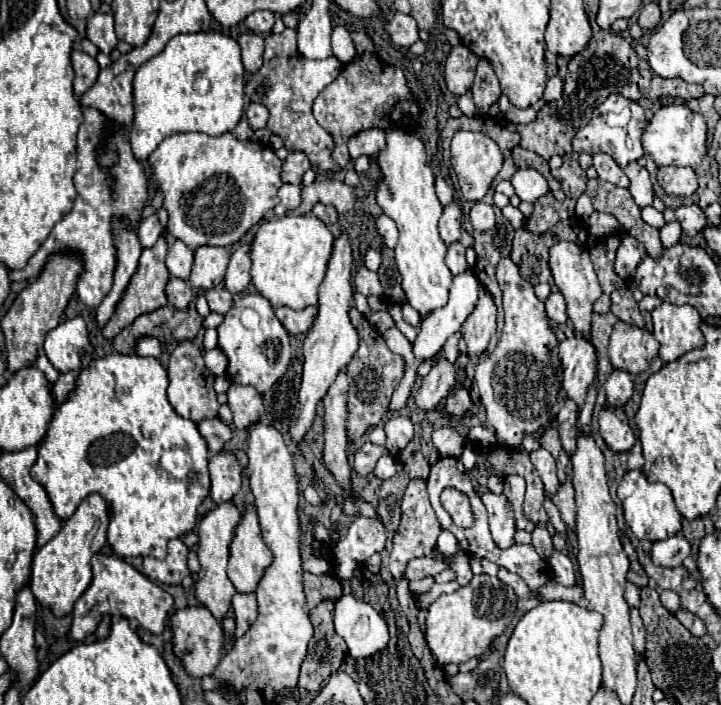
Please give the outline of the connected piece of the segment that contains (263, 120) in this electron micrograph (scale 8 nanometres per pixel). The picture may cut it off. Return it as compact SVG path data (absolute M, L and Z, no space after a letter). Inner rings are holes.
M250 103L248 111L246 111L246 117L248 117L252 129L262 129L262 127L266 127L266 123L268 123L270 111L268 111L266 105L262 105L262 103Z

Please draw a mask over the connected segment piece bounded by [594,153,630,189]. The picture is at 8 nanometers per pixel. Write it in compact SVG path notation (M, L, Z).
M596 153L594 155L594 169L596 169L598 177L604 179L604 181L608 181L612 185L618 185L618 187L624 187L624 189L630 187L628 177L624 175L624 171L618 167L618 163L610 155Z

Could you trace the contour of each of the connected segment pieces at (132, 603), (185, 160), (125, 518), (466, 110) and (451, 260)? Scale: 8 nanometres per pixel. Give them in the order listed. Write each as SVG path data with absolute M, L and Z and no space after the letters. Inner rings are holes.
M94 555L92 557L92 571L94 579L86 593L78 599L74 605L72 613L72 627L68 633L68 639L72 641L84 641L90 633L96 631L96 609L102 611L104 615L110 615L112 611L118 611L126 619L138 621L140 627L152 631L152 633L162 633L166 625L168 611L174 605L174 599L170 593L166 593L162 587L158 587L154 581L148 581L142 573L138 573L130 563L126 563L120 557L114 555Z
M204 133L170 135L148 157L148 165L154 191L164 197L162 207L168 211L168 231L176 239L184 241L192 251L202 245L228 247L240 241L242 235L264 217L264 213L278 205L282 161L276 157L272 147L254 141L240 141L232 133L224 133L220 137L210 137Z
M110 353L98 361L94 359L78 377L78 387L70 393L70 399L56 409L30 471L32 479L46 489L60 519L68 519L90 493L100 493L110 507L108 543L124 559L136 555L164 559L168 541L194 529L198 507L210 493L206 439L198 433L194 421L180 417L172 409L166 399L166 387L166 369L154 357Z
M470 91L464 93L464 95L458 99L458 107L460 107L460 111L462 111L466 117L474 117L476 107L474 107L474 103L472 103L472 93L470 93Z
M454 243L454 245L448 245L448 255L446 255L446 265L450 269L452 275L460 275L468 269L466 265L466 257L464 257L464 251L466 247L462 243Z

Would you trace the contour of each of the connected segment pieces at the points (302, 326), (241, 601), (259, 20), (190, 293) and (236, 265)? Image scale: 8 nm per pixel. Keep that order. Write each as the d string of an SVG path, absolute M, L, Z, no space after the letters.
M278 307L276 309L276 317L280 319L280 323L286 327L286 331L290 335L308 333L308 329L312 327L312 323L316 319L316 313L318 313L316 307L306 307L302 311L294 311L290 307Z
M236 593L232 599L232 607L234 607L234 619L236 619L234 635L238 639L238 637L242 637L242 633L246 633L250 629L250 625L258 617L258 605L256 605L254 593Z
M254 11L252 15L246 17L246 27L252 31L252 33L258 33L258 35L268 35L272 25L274 25L274 13L272 11Z
M170 277L168 285L166 285L166 297L168 297L168 303L172 307L186 309L196 299L196 291L186 281L176 279L176 277Z
M250 243L248 245L240 245L228 263L228 271L226 271L226 279L224 285L228 291L232 293L242 293L246 289L246 285L250 283Z

